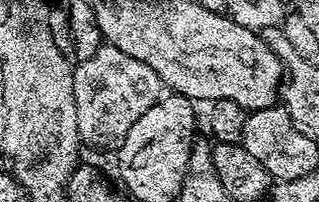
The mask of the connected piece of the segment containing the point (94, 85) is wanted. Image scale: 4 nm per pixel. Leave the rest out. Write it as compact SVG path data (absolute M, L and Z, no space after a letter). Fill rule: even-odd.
M109 44L99 45L95 54L73 67L73 72L78 131L87 147L117 147L128 136L128 128L152 108L164 90L161 79L148 64Z

